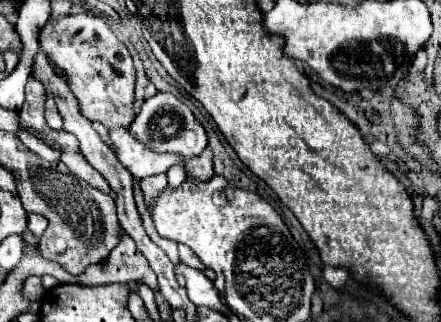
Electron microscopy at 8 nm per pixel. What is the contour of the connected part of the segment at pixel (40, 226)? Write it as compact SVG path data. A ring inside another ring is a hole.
M29 213L29 225L27 225L27 229L29 229L37 239L43 235L45 227L47 227L47 221L45 221L45 217L43 217L43 215Z

